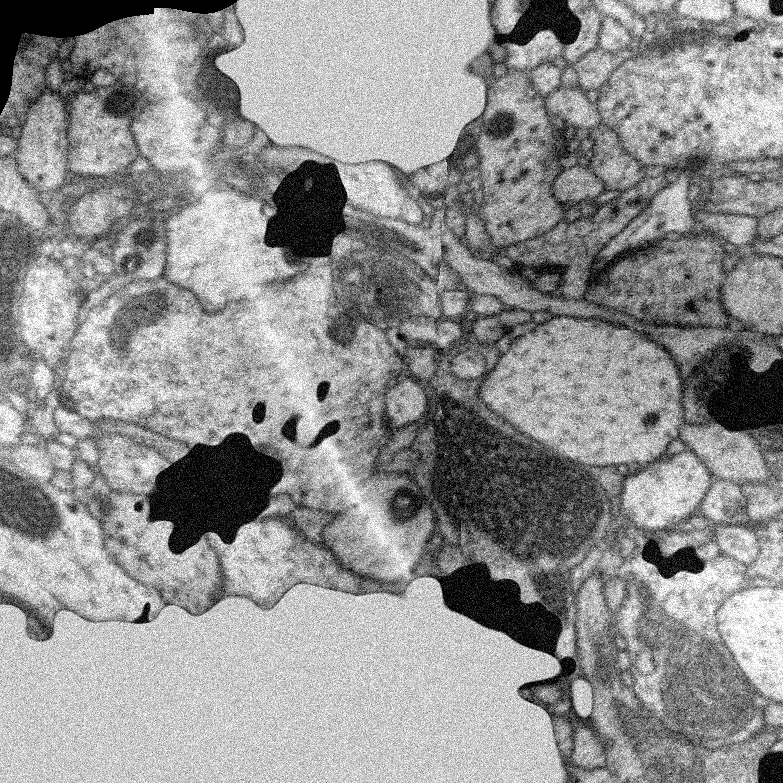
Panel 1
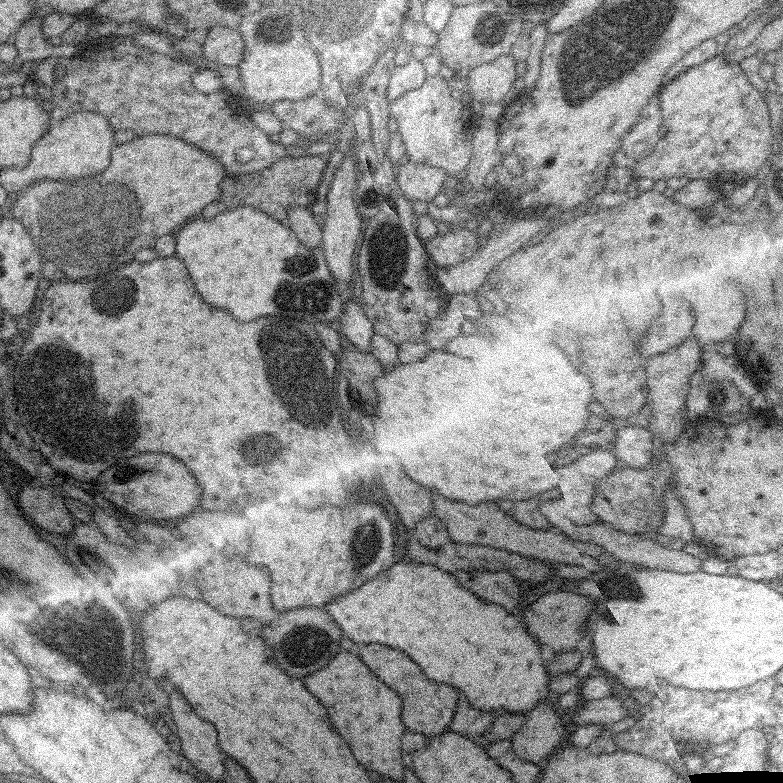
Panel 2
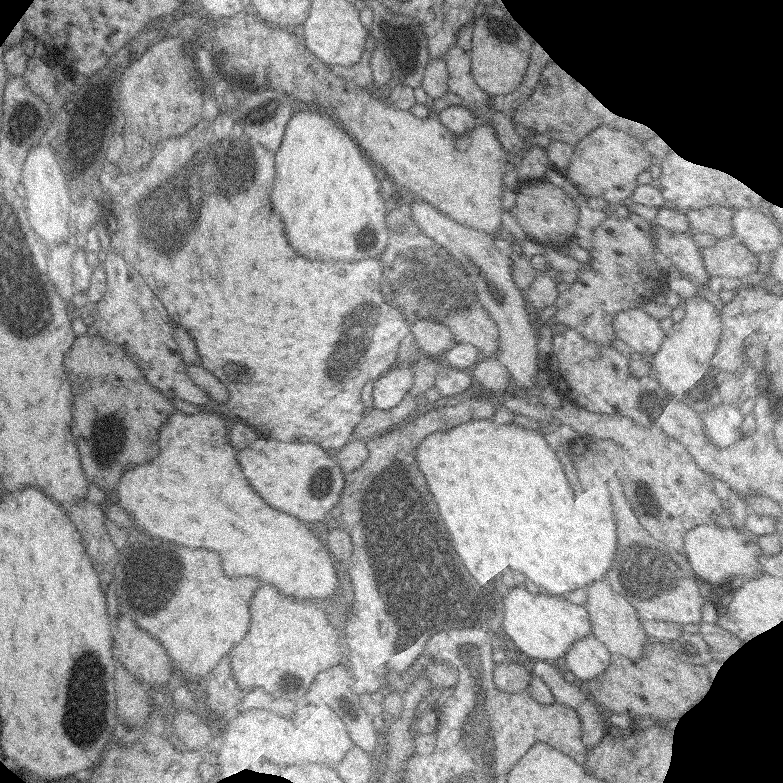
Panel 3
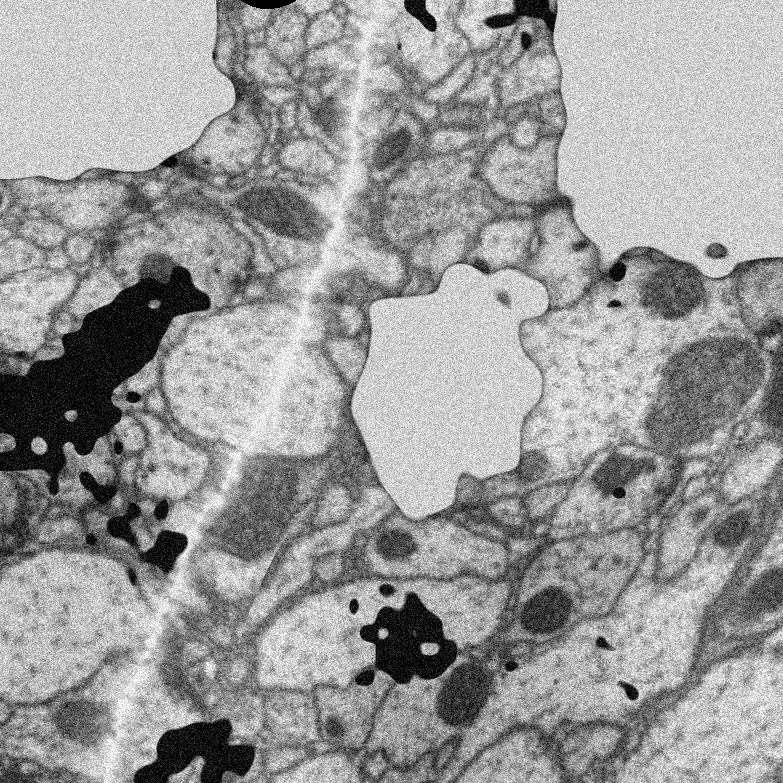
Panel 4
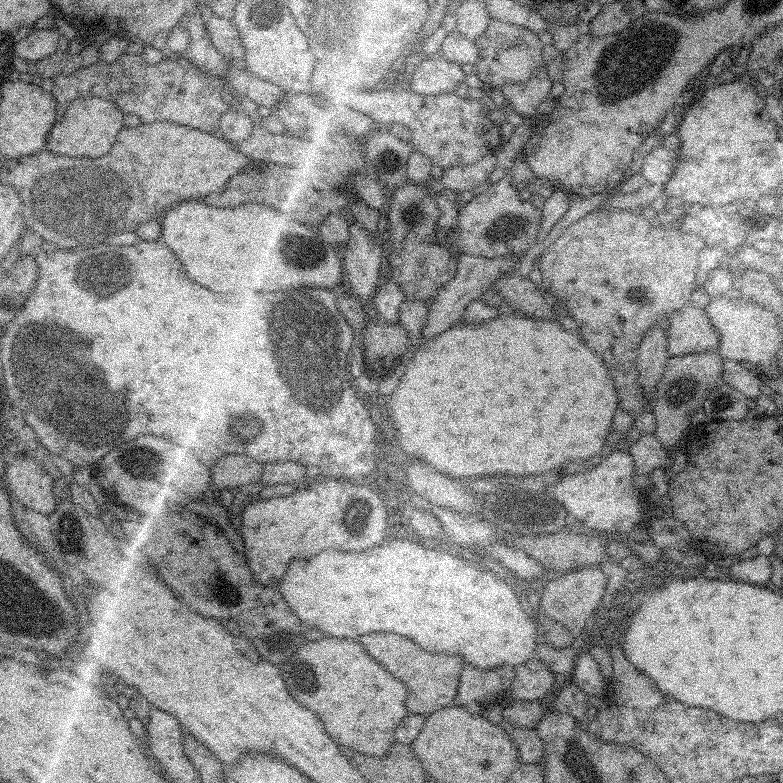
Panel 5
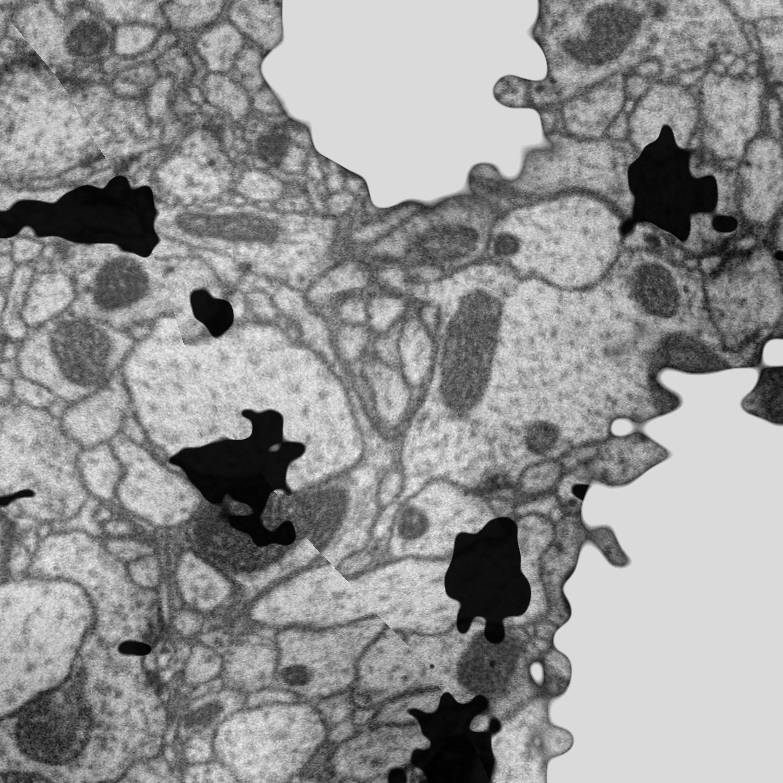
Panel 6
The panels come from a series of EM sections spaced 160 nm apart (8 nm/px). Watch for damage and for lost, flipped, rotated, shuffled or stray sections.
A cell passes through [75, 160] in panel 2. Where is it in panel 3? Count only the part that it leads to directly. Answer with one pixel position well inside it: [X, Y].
[333, 29]

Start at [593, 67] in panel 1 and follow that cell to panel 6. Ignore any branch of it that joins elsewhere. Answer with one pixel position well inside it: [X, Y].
[217, 90]

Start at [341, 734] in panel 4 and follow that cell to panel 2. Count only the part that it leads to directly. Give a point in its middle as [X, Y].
[426, 708]

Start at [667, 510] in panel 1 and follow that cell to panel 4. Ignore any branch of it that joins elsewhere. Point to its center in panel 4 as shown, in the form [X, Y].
[167, 466]

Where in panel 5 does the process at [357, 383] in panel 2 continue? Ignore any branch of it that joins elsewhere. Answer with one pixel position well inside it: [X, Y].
[385, 346]

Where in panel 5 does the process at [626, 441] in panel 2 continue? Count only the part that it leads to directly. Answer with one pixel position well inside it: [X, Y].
[648, 455]

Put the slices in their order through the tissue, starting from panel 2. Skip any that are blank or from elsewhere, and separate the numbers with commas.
2, 5, 4, 6, 3, 1

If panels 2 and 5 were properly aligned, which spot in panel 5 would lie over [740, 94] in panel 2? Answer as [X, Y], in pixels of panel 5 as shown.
[745, 119]

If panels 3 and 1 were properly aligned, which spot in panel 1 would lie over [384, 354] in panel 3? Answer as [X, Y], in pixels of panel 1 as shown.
[375, 355]

